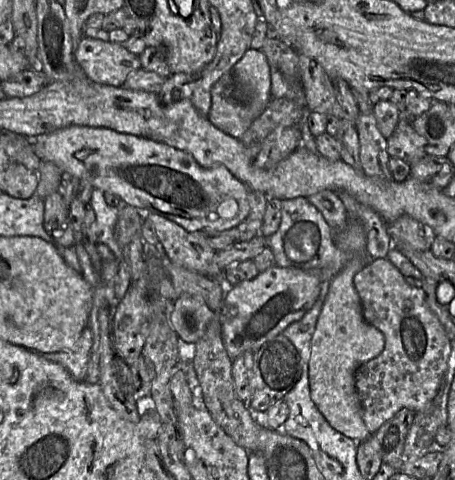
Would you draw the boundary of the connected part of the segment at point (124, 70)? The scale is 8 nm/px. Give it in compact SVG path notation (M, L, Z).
M85 36L75 52L75 61L91 81L114 87L124 85L128 75L141 68L140 56L131 53L122 44Z

